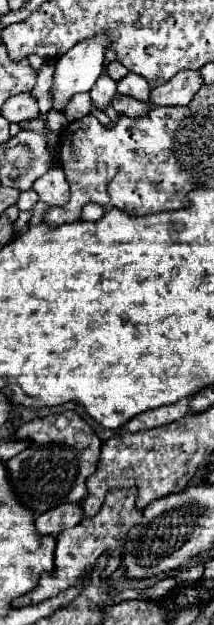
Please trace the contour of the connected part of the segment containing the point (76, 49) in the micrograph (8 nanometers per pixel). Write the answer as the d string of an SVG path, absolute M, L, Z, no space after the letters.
M102 30L92 38L78 42L62 58L58 58L52 86L56 110L64 110L66 102L74 94L88 92L96 84L96 80L104 72L104 54L108 50L108 44L110 36Z

